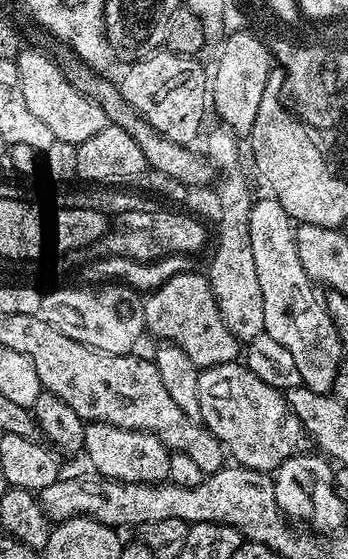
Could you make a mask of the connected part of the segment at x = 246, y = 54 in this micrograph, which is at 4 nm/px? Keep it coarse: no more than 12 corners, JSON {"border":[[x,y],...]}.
{"border":[[255,32],[223,38],[211,108],[251,134],[274,69]]}

